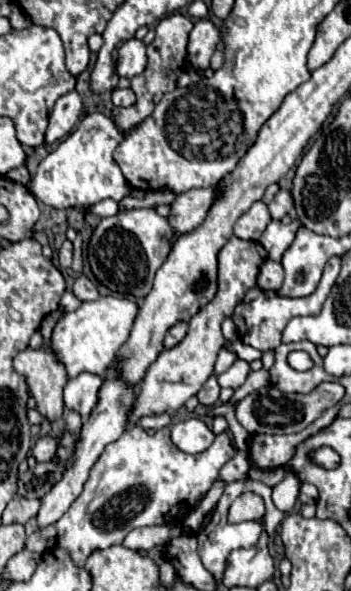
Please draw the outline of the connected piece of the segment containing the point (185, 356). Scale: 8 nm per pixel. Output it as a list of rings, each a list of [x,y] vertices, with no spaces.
[[[231,237],[219,251],[219,273],[217,273],[217,293],[211,303],[199,309],[189,321],[189,331],[181,343],[171,349],[163,349],[159,357],[149,365],[147,373],[139,381],[137,399],[129,417],[129,427],[133,427],[143,415],[159,415],[165,411],[177,411],[191,395],[197,395],[201,385],[213,375],[213,365],[219,349],[225,339],[221,335],[221,323],[229,317],[235,305],[245,297],[249,287],[257,285],[257,271],[267,259],[267,251],[257,241],[243,241],[239,237]]]

